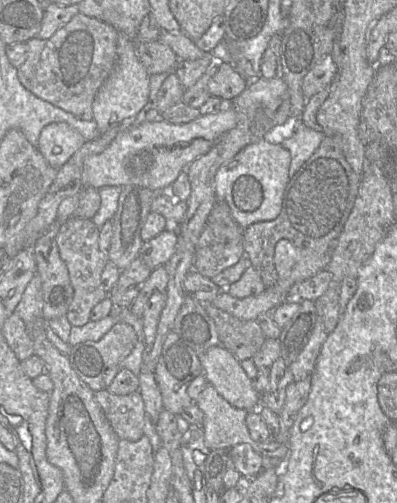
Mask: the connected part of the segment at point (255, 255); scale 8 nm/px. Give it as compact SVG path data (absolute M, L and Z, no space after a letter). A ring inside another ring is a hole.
M330 85L319 93L307 99L304 110L301 114L301 122L318 132L325 134L318 149L312 156L301 166L296 174L290 178L286 187L283 198L283 207L280 214L271 221L260 221L247 226L244 229L244 251L249 257L252 265L256 268L266 287L273 286L277 279L278 273L274 264L274 253L276 243L281 239L290 240L298 247L312 249L318 253L324 253L328 250L335 249L338 239L344 229L345 223L353 209L362 176L358 175L346 160L343 153L343 140L341 135L333 130L322 127L317 123L317 112L330 93Z

